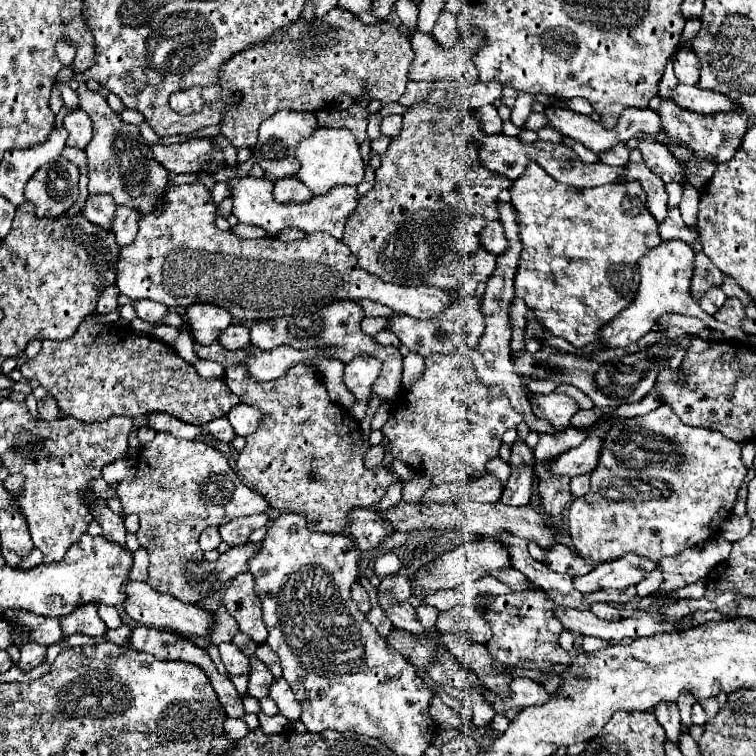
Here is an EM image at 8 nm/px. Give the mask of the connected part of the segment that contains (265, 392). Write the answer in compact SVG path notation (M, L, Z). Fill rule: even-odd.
M230 365L226 367L224 381L240 397L242 403L254 405L268 415L264 417L256 433L246 437L246 447L238 457L238 471L244 475L248 485L256 489L272 507L302 515L312 531L342 533L348 525L348 511L356 507L376 505L384 497L386 489L392 483L400 481L390 469L378 467L370 471L364 467L364 451L370 449L370 445L362 439L360 423L348 411L328 399L326 387L322 383L316 383L318 379L314 377L312 369L308 369L308 365L294 365L288 377L262 383L254 381L254 377L248 377L248 371L244 367Z

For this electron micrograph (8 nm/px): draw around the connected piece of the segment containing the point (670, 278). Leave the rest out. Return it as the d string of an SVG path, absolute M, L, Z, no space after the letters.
M662 241L658 247L648 249L644 257L640 257L640 285L636 291L636 297L620 317L610 321L598 335L598 339L604 341L604 347L626 347L632 341L638 341L642 335L646 335L654 325L656 319L664 313L682 313L690 317L698 317L706 321L710 328L721 331L727 340L745 342L748 335L737 327L732 327L716 321L714 317L706 315L700 305L692 299L690 293L690 279L694 273L694 253L684 241Z

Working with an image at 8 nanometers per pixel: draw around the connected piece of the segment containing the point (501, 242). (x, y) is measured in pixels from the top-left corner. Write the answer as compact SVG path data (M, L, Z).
M492 221L492 223L488 223L488 227L484 227L480 231L480 245L486 251L490 251L492 255L504 253L504 249L508 247L508 241L504 239L504 229L502 229L500 221Z

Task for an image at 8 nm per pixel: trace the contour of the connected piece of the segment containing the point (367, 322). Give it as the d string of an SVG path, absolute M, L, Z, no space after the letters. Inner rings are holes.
M364 317L364 321L360 323L360 327L364 329L364 333L368 333L370 337L374 337L378 331L382 331L386 325L384 317Z

